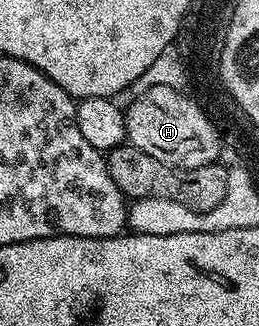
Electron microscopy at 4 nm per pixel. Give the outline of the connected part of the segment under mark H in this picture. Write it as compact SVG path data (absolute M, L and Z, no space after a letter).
M148 88L148 92L144 92L144 96L135 98L129 103L130 110L128 106L125 111L126 136L129 145L140 148L140 152L148 152L148 156L156 156L156 160L176 168L187 170L211 165L217 159L214 157L218 154L218 130L215 123L212 122L206 126L206 118L202 118L202 114L198 114L198 110L194 110L194 106L190 106L190 102L186 102L186 98L178 98L178 92L174 94L175 91L176 88L170 90Z

